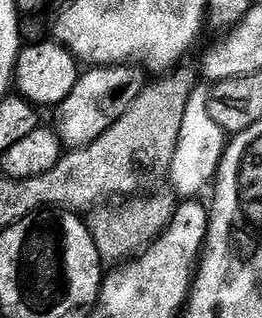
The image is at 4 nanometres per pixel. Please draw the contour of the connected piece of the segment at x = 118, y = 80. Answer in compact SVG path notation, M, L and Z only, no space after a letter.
M116 65L114 67L101 67L87 69L82 72L81 78L71 92L70 102L58 108L59 116L55 119L53 130L62 146L67 149L78 149L87 146L113 121L117 121L133 105L139 96L143 83L133 75L128 66Z

